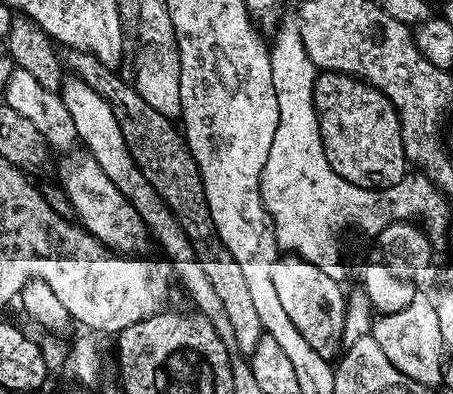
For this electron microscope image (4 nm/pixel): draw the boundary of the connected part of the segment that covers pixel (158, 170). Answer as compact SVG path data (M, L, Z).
M76 52L73 55L72 68L77 77L86 82L98 94L110 102L114 110L114 118L122 130L122 138L126 138L126 146L132 151L138 170L150 182L157 194L162 198L168 209L174 214L178 226L186 234L192 244L196 260L202 262L202 268L210 278L215 293L218 294L226 312L227 319L234 330L236 352L241 357L252 355L261 336L265 333L262 322L258 318L258 310L254 310L254 301L250 298L250 289L242 279L242 269L230 250L226 250L223 242L216 237L214 222L210 218L210 206L206 202L206 194L202 186L202 178L198 166L188 149L188 142L170 122L169 117L163 116L159 108L151 108L131 83L128 84L119 75L119 71L102 66L98 58L89 52Z

